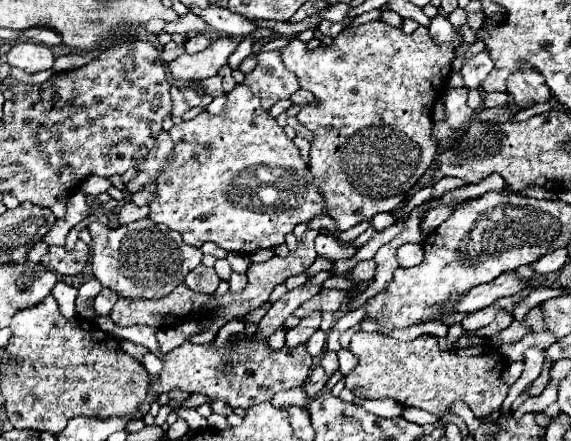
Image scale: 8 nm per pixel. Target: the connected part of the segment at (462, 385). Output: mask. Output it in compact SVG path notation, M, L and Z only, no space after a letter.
M356 332L348 350L358 358L358 366L344 378L346 388L360 390L366 398L392 398L404 408L416 406L436 416L448 414L450 406L462 400L478 420L486 420L500 410L508 394L508 386L500 382L504 358L498 350L492 352L486 346L444 352L438 348L438 338L432 334L402 342L388 334Z

